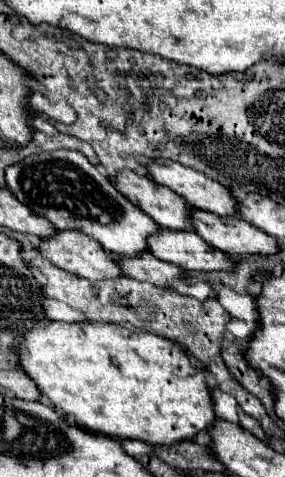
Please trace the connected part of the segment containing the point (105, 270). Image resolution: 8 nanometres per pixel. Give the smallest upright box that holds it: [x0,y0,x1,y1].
[38,231,122,281]

